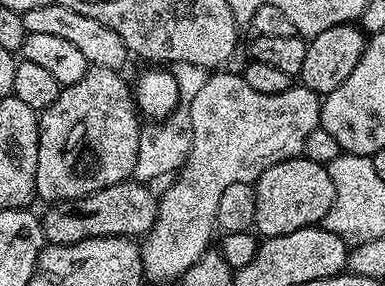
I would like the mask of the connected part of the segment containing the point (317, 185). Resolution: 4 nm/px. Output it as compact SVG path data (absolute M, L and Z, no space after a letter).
M302 156L265 168L253 185L257 196L254 229L263 238L285 236L285 232L297 232L297 228L322 223L329 208L333 208L335 189L326 165Z

